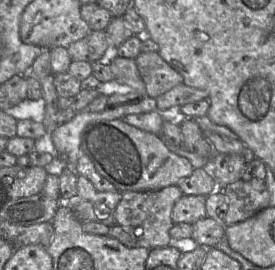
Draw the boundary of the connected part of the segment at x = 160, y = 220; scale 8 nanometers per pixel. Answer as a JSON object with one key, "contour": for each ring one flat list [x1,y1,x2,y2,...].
{"contour":[[177,185,167,186,155,191,125,191,115,209,115,223,135,238,138,246,148,250,163,248,172,244,169,234,174,225,172,209,184,194]]}

